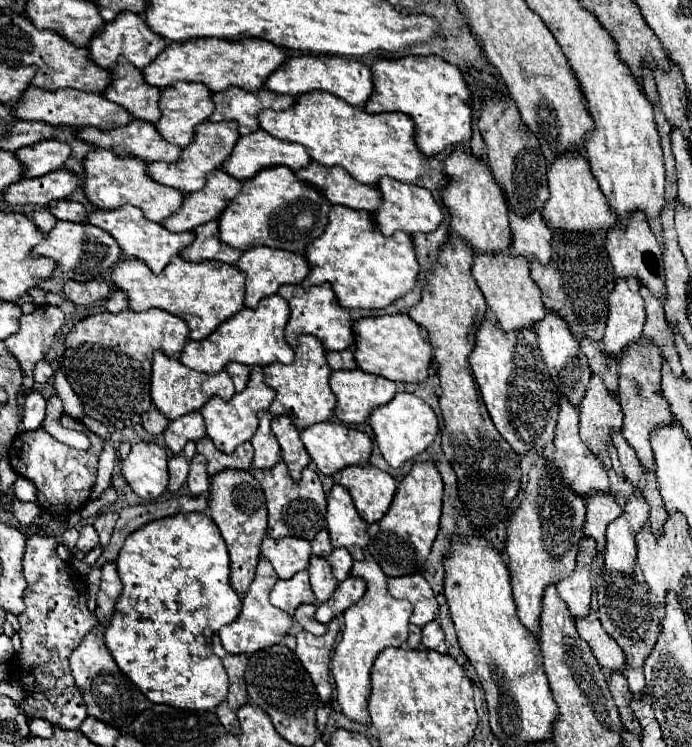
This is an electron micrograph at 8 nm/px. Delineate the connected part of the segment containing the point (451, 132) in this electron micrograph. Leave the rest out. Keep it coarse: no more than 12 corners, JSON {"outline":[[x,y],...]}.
{"outline":[[441,57],[383,59],[369,113],[415,119],[433,157],[473,137],[471,89]]}

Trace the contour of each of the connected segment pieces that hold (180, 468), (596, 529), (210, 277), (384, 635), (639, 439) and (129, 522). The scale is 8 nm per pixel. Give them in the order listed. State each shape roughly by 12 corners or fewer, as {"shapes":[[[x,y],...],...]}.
{"shapes":[[[185,453],[169,459],[169,491],[187,481],[189,459]],[[589,497],[583,533],[605,553],[605,531],[623,509],[615,497]],[[175,257],[123,259],[129,309],[165,309],[201,341],[245,307],[243,271]],[[369,553],[363,599],[343,613],[331,659],[345,717],[369,725],[371,667],[407,641],[411,605]],[[645,341],[621,355],[623,437],[655,471],[651,429],[673,415],[661,395],[661,351]],[[173,497],[119,513],[101,559],[115,561],[123,541],[141,525],[179,511],[203,511],[207,497]]]}

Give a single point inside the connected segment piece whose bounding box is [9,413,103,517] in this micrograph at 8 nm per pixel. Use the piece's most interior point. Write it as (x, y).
(64, 477)

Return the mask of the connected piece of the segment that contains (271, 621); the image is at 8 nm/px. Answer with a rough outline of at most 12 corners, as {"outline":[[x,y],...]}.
{"outline":[[265,557],[243,609],[219,629],[227,653],[255,653],[281,643],[291,615],[273,607],[277,581]]}

